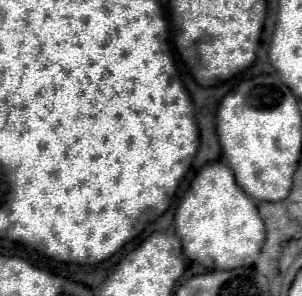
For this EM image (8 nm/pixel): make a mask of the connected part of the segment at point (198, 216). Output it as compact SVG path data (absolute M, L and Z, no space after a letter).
M222 162L206 164L192 180L184 200L176 210L176 236L182 240L184 257L210 270L234 270L250 266L266 240L264 222L256 202L240 190L232 170Z

